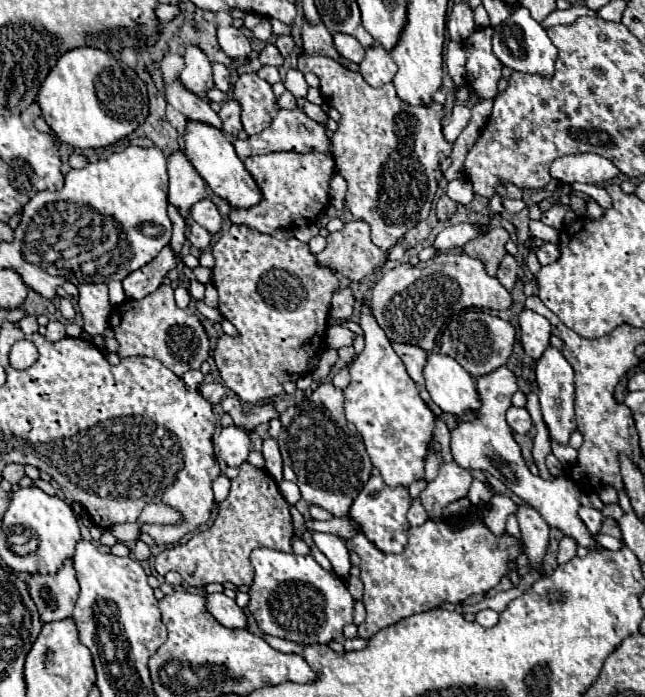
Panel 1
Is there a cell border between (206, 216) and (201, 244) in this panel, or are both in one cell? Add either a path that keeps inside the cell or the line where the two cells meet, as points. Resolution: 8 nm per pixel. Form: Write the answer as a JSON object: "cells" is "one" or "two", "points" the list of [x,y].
{"cells":"two","points":[[190,219],[206,228],[209,234],[214,237]]}

